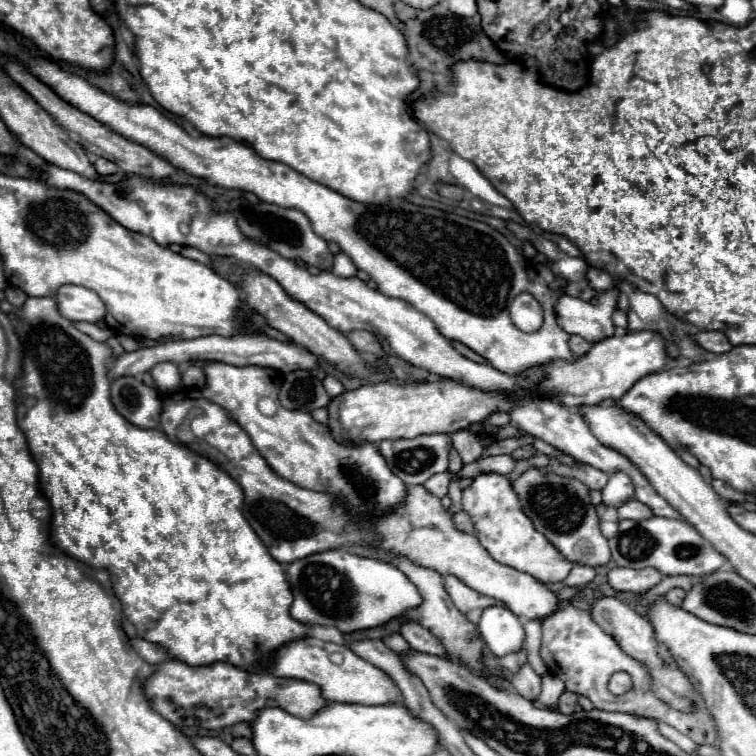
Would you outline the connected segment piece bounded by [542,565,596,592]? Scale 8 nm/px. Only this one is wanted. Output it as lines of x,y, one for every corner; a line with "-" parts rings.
576,565
563,582
542,584
546,585
550,590
557,592
565,587
586,587
586,585
592,583
594,577
596,577
594,567
588,567
588,565

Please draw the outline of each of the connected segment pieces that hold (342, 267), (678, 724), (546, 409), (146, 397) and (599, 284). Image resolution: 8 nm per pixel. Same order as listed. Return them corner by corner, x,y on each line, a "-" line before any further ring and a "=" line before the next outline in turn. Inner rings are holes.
338,253
334,257
334,267
332,267
332,273
338,275
338,277
354,277
356,275
356,265
352,263
352,259
346,255
346,253
=
566,605
564,609
556,611
542,623
540,657
542,657
544,665
548,667
548,671
554,671
554,675
560,675
560,679
565,683
568,691
584,695
596,705
596,709
616,711
616,713
632,713
638,717
650,717
650,719
664,721
664,723
672,725
674,729
678,729
680,733
688,735
698,745
702,745
702,743
712,745
716,741
716,723
704,707
698,709
698,713
674,713
674,709
670,709
666,703
658,701
650,693
648,669
640,661
634,661
632,657
622,653
618,643
610,635
606,635
586,611
582,611
574,605
-
616,671
626,671
632,675
634,687
624,695
612,695
608,691
608,679
=
538,397
538,401
524,401
522,405
518,405
518,409
514,409
514,411
510,413
510,417
512,417
512,423
514,423
516,427
520,427
522,431
526,431
526,433
530,433
530,435
534,435
534,437
538,437
538,439
550,443
552,447
556,447
556,449
568,453
568,455
574,457
576,461
588,463
588,465
592,465
592,467
596,467
596,469
600,469
600,471
604,471
604,473
606,473
606,471
624,471
624,473
634,481
634,497
636,497
638,501
642,501
644,505
648,505
648,507
650,507
656,515
660,515
660,517
672,517
672,519
678,519
678,517
680,517
680,513
678,513
674,507
670,507
670,503
668,503
664,497
660,497
660,495
656,493
656,489
648,483
648,479
642,475
642,471
640,471
626,455
618,453
618,451
612,449
612,447
602,445
602,443
592,435
588,423
584,421
584,417
578,413
576,407
564,407
564,405
560,405
556,399
=
118,377
110,387
112,405
132,425
140,429
160,427
160,393
134,377
=
590,267
590,269
588,269
588,281
590,281
590,285
592,285
598,293
600,293
600,291
606,291
606,289
610,289
610,287
614,287
612,277
610,277
606,271
596,269
596,267

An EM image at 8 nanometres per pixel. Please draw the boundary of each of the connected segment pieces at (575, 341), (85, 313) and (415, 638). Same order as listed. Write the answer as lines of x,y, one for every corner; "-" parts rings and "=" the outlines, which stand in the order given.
570,335
570,349
574,355
584,355
592,345
588,341
584,341
582,337
578,335
=
62,285
56,295
56,305
62,317
70,319
70,321
90,321
96,323
100,319
104,319
104,305
100,301
100,297
80,285
=
402,621
400,623
400,635
416,651
434,653
434,655
440,655
440,657
448,657
446,651
444,651
444,647
442,647
442,643
430,631
426,631
422,625
418,625
416,621

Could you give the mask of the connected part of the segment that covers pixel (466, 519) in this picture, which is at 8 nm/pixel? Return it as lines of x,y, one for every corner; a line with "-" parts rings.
459,511
453,514
453,522
458,530
473,534
475,533
474,524
467,513

